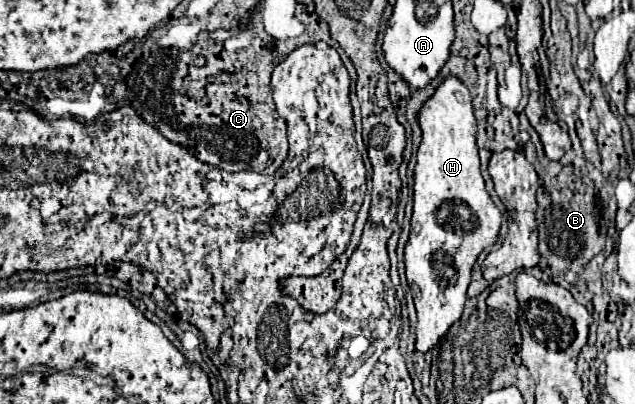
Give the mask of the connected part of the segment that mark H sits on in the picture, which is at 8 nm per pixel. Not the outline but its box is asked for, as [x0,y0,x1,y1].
[404,75,502,353]

